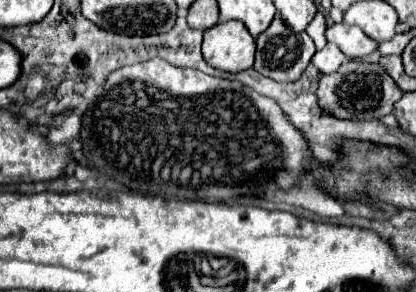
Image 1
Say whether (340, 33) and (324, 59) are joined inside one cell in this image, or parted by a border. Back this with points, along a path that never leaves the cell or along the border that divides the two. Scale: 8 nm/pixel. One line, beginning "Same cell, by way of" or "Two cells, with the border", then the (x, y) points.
Two cells, with the border (328, 43), (336, 44), (341, 49), (341, 52), (343, 52), (343, 54), (346, 56), (346, 59)

